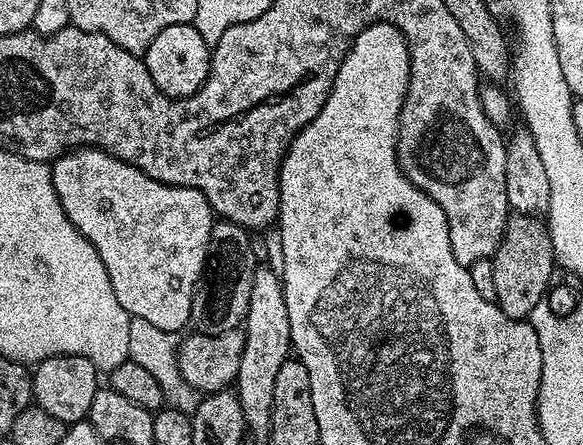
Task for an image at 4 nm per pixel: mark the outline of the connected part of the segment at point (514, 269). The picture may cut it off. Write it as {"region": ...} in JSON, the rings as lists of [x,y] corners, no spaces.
{"region":[[[508,215],[507,229],[501,246],[494,254],[493,263],[493,283],[497,286],[494,303],[509,318],[517,322],[526,321],[531,311],[544,303],[547,290],[553,283],[551,275],[555,272],[557,257],[546,223],[538,216]]]}

